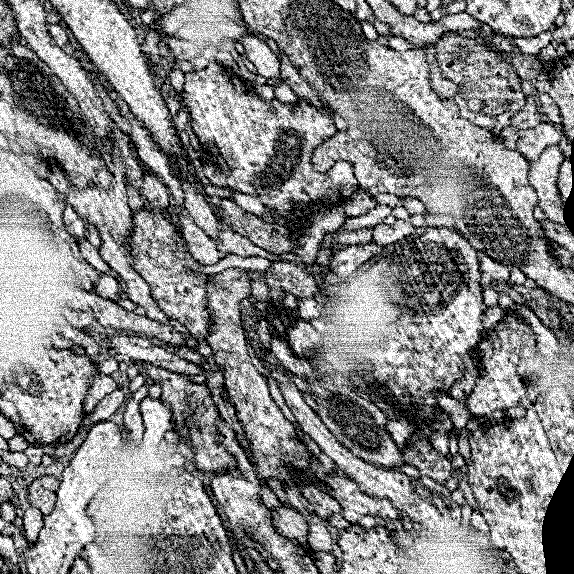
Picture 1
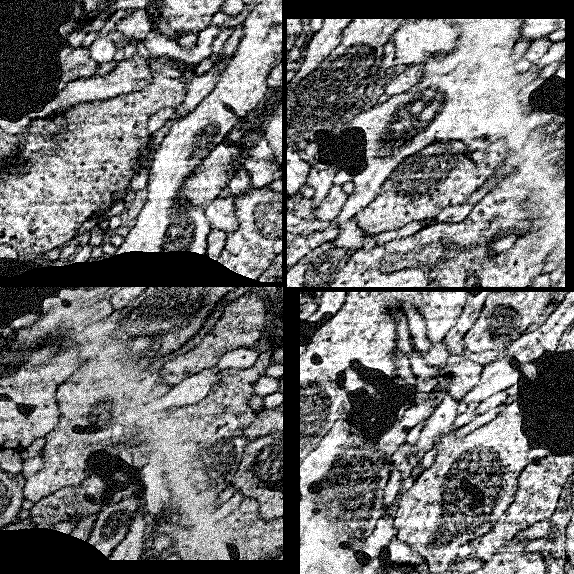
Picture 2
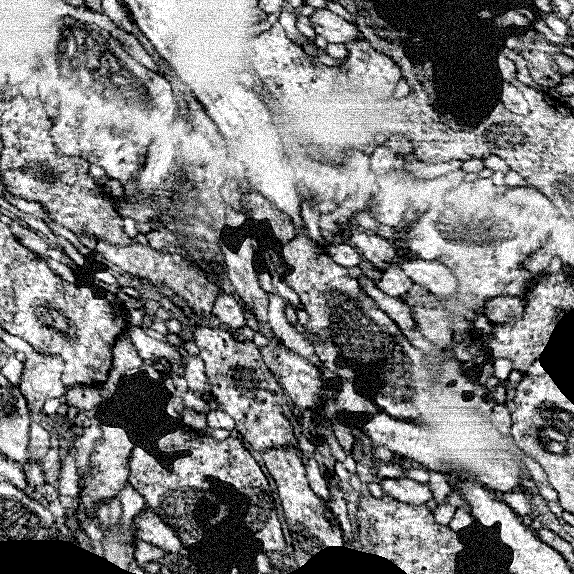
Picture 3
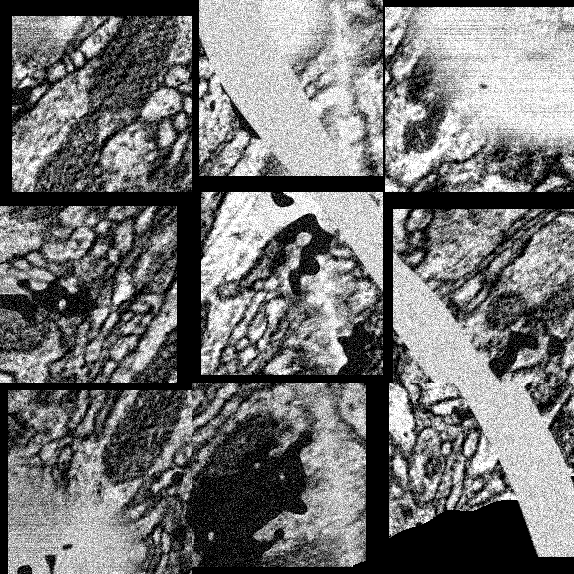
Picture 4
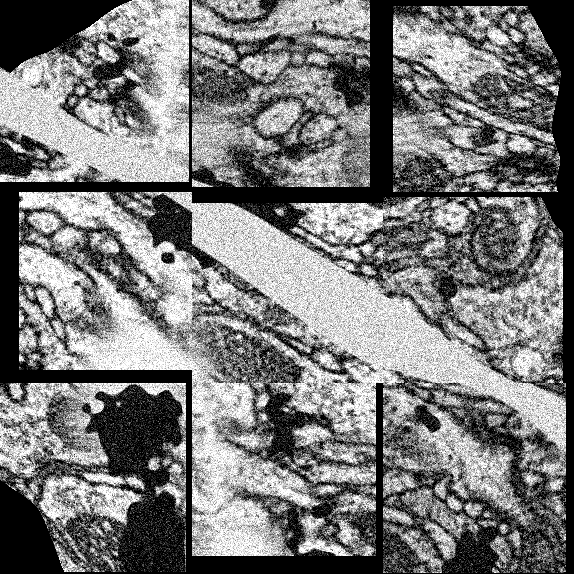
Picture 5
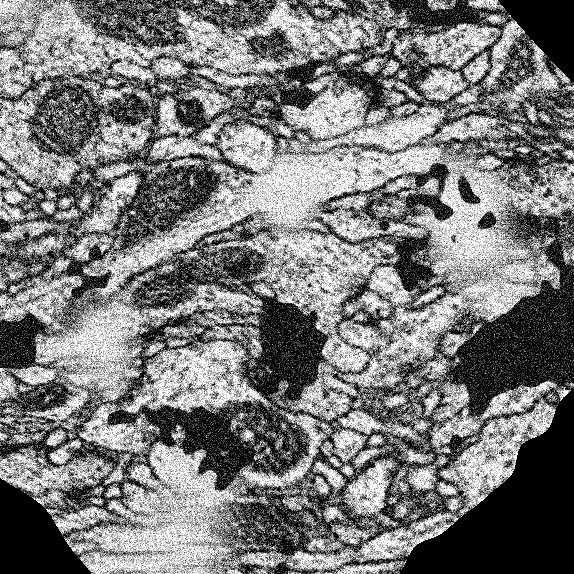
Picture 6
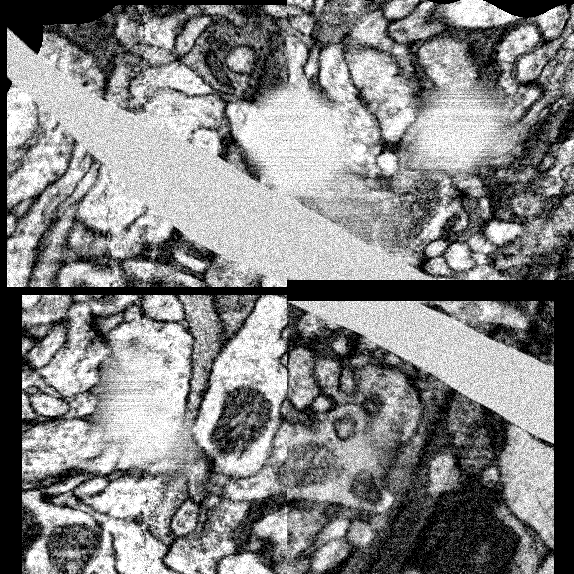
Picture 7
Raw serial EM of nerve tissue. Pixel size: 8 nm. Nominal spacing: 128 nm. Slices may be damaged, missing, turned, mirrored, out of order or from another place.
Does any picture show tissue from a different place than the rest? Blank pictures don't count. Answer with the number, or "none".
7

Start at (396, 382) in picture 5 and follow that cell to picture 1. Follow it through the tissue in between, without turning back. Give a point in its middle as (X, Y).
(307, 310)

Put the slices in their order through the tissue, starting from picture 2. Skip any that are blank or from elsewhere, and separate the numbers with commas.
2, 6, 5, 4, 3, 1

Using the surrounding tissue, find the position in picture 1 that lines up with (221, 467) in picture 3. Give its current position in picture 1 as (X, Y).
(172, 509)

